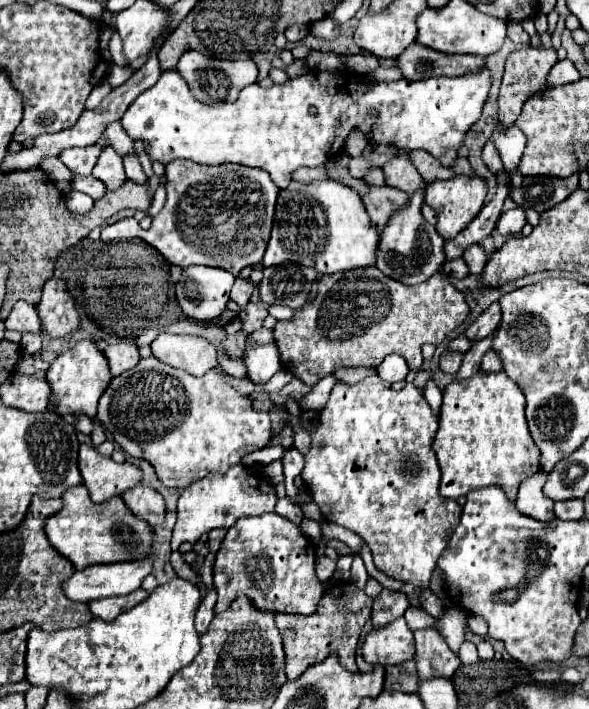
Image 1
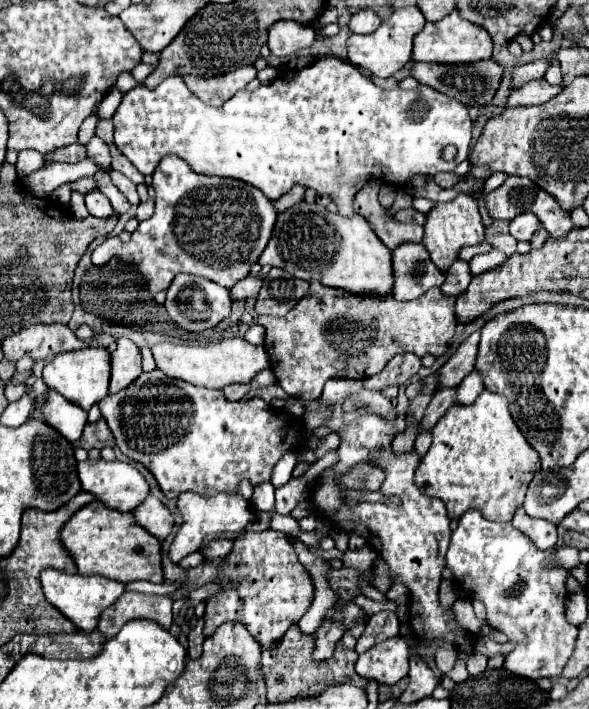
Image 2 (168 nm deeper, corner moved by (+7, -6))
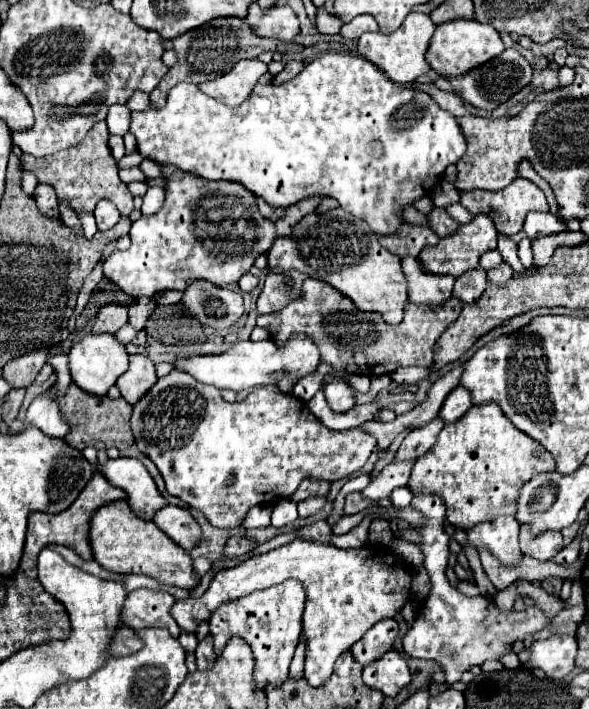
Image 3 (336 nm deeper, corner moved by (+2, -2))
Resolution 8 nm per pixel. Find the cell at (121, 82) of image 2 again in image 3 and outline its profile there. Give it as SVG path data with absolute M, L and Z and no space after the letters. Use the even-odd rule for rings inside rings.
M135 92L128 100L126 106L131 111L143 111L148 108L150 104L150 98L148 94L144 92Z

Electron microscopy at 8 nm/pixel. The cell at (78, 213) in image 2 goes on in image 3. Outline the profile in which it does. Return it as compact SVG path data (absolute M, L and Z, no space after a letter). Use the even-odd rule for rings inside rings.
M81 212L81 214L79 214L79 220L81 220L83 230L85 230L85 234L83 234L83 236L87 236L87 240L91 240L91 238L93 238L93 234L97 232L97 224L95 224L93 214L89 214L89 212Z

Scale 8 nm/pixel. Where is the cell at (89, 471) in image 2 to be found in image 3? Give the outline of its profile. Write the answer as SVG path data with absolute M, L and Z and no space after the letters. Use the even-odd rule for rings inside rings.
M135 458L107 460L107 464L99 470L113 486L119 486L121 490L127 492L127 502L133 506L133 512L141 520L153 520L153 516L167 506L151 474L139 460Z

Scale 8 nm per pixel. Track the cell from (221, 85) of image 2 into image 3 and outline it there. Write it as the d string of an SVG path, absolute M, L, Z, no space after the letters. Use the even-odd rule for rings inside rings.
M239 60L237 66L233 66L233 70L217 80L205 82L201 84L201 92L205 92L207 96L221 100L223 104L237 108L255 88L257 80L261 78L261 74L267 72L267 64L259 62L259 60Z

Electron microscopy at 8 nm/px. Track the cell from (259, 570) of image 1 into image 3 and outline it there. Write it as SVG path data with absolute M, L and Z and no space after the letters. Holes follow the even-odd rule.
M287 580L279 586L273 586L263 592L253 592L241 600L233 600L223 604L213 612L209 620L211 638L215 644L215 654L221 656L225 644L231 638L245 640L255 656L255 670L253 670L253 684L257 690L265 692L269 686L281 686L289 676L289 664L293 652L299 642L301 634L301 614L305 606L305 590L301 584Z

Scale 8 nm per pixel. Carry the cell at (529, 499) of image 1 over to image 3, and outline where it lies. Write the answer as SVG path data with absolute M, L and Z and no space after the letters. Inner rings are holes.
M521 528L521 552L541 562L551 560L559 550L563 550L563 536L561 532L545 532L537 538L529 536L527 528Z

